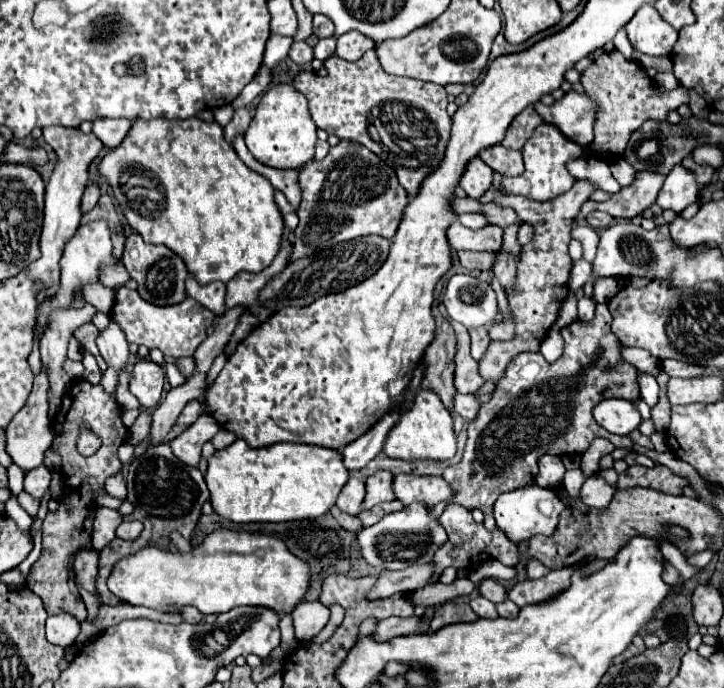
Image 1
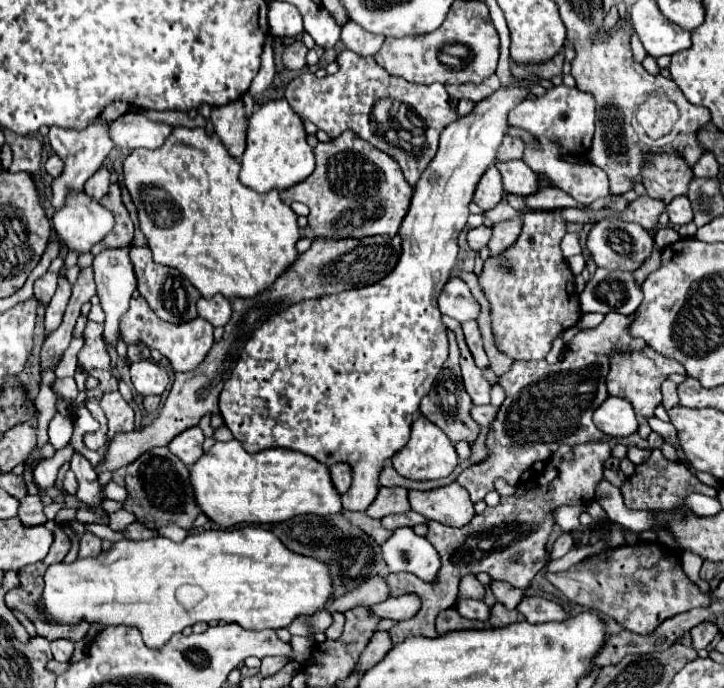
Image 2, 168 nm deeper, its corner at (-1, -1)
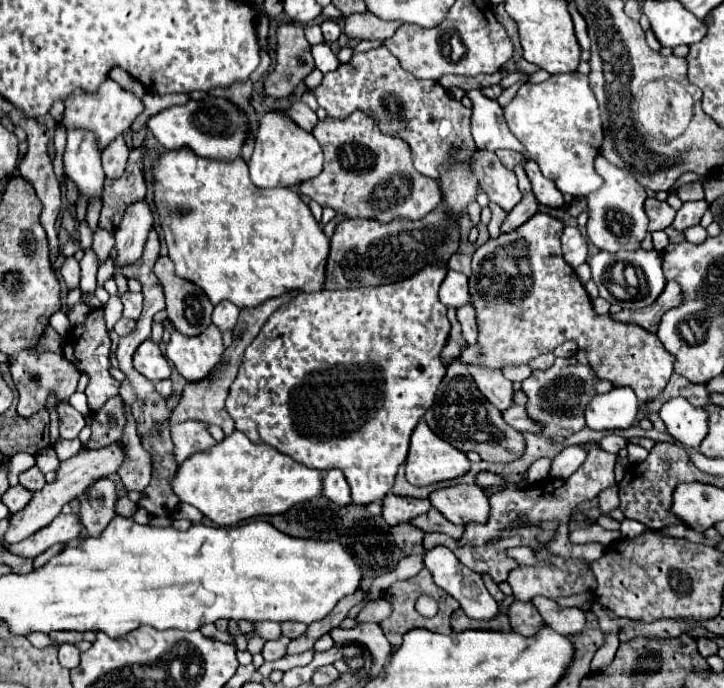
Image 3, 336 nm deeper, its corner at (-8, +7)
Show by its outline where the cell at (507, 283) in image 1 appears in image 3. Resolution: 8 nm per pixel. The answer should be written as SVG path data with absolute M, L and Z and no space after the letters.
M533 194L525 196L505 218L503 226L501 226L501 232L511 232L515 228L519 228L523 222L527 222L533 214L537 212L537 200Z

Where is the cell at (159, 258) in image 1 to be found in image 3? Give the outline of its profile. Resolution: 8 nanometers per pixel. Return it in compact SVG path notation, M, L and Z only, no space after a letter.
M159 256L153 270L165 290L167 318L177 330L181 330L181 334L201 334L211 324L213 312L213 304L205 298L205 292L197 284L175 276L173 264L167 256Z

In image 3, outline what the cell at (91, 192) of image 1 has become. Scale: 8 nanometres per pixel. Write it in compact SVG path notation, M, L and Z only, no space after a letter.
M123 136L115 138L109 148L101 154L101 162L103 162L103 172L107 178L119 178L125 170L127 164L127 156L129 156L129 148L123 140Z

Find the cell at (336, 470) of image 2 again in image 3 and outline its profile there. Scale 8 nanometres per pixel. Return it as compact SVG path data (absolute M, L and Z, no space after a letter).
M333 468L333 470L323 470L323 494L339 504L339 506L345 506L351 502L351 490L349 490L349 484L345 482L345 476L341 474L341 470Z

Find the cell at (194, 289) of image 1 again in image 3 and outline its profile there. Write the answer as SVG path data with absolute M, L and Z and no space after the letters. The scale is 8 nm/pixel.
M219 302L215 308L213 308L213 324L225 332L225 330L231 330L237 322L237 316L239 316L239 310L237 306L229 304L229 302Z

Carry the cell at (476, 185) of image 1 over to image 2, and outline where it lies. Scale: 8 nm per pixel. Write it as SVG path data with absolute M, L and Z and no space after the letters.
M490 166L474 192L474 204L478 204L482 210L492 210L502 200L502 196L502 176L496 166Z

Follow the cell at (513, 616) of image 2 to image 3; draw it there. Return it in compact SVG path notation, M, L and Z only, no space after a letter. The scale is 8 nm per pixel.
M515 600L509 606L509 624L511 624L511 630L515 630L519 634L527 634L527 636L531 634L533 636L537 626L543 624L543 618L531 602Z

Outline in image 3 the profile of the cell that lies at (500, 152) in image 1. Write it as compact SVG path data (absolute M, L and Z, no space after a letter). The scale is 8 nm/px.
M529 160L523 164L525 168L525 174L531 182L531 188L533 188L533 194L535 198L545 204L545 206L551 206L551 208L561 208L563 206L563 194L557 190L557 186L553 186L553 182L549 182L549 178L545 178L537 166L537 162Z

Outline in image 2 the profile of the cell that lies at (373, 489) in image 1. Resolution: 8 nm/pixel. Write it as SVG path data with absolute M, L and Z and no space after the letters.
M380 488L378 498L370 504L370 508L366 510L366 514L370 518L384 518L388 514L404 514L410 510L410 502L408 502L408 492L402 488Z

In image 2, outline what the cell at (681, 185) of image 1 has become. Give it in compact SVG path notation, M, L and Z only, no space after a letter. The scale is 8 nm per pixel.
M686 196L674 198L674 202L670 202L670 206L666 206L666 212L670 216L670 222L676 226L684 226L684 224L692 222L692 218L694 218L690 200Z

